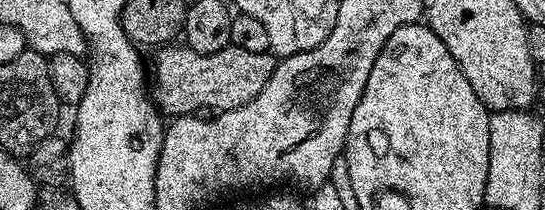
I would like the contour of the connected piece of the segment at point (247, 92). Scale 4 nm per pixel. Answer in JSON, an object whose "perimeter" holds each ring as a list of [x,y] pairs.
{"perimeter":[[[165,45],[157,53],[153,67],[151,63],[151,98],[165,117],[201,113],[204,107],[209,113],[239,109],[263,93],[263,85],[271,81],[278,64],[269,51],[247,53],[247,49],[232,45],[219,49],[219,53],[195,53],[184,45]]]}

